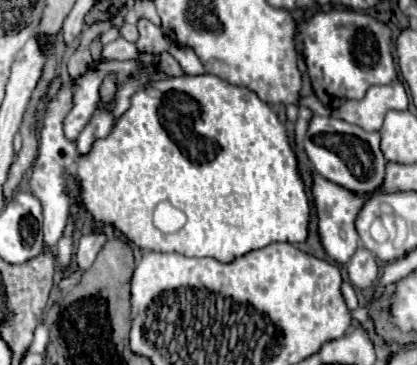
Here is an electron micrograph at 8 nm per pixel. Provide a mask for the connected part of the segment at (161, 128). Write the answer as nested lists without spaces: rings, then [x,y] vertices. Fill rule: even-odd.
[[[204,74],[204,76],[182,76],[182,78],[168,78],[168,80],[160,80],[158,84],[150,84],[144,90],[138,90],[132,96],[132,104],[130,110],[118,120],[116,128],[104,138],[104,140],[96,140],[94,148],[90,150],[88,156],[82,156],[76,160],[78,164],[78,172],[76,178],[80,180],[82,186],[82,204],[90,210],[90,214],[94,216],[96,224],[112,224],[114,228],[118,228],[130,242],[134,242],[136,246],[140,246],[144,252],[178,252],[184,256],[198,256],[198,258],[214,258],[218,262],[232,262],[240,256],[246,256],[248,252],[254,250],[262,250],[272,242],[290,242],[290,244],[298,244],[298,242],[306,242],[308,238],[308,226],[312,220],[310,214],[310,202],[308,202],[308,194],[304,190],[304,182],[302,176],[298,172],[298,162],[296,162],[296,154],[290,146],[288,134],[284,124],[280,122],[276,110],[272,106],[268,106],[266,102],[262,102],[254,92],[246,90],[246,88],[238,88],[228,84],[226,80],[220,80],[212,74]],[[168,200],[170,204],[174,204],[176,208],[180,208],[186,214],[186,226],[174,234],[164,234],[160,230],[154,228],[152,224],[152,212],[154,208]]]

